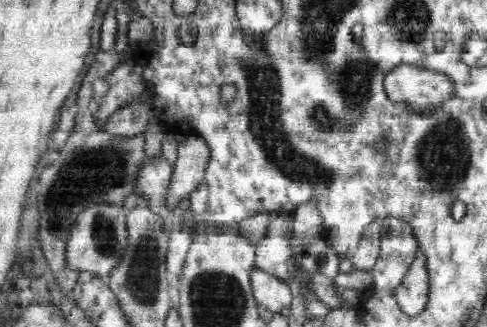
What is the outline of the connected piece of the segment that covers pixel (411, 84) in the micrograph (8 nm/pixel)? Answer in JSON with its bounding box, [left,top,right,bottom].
[384,63,454,112]

